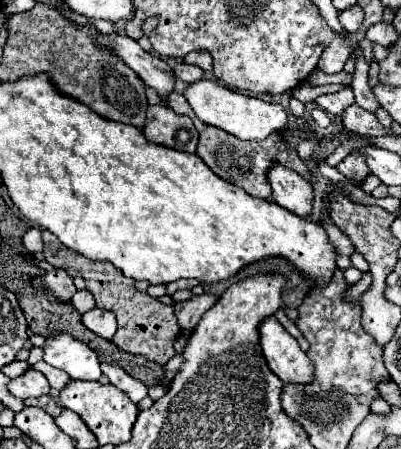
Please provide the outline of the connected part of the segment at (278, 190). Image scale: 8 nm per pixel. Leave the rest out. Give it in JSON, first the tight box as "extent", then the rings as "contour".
{"extent":[269,164,313,218],"contour":[[[281,164],[269,170],[269,182],[273,188],[271,200],[289,212],[309,218],[313,212],[313,188],[297,172],[283,168]]]}

